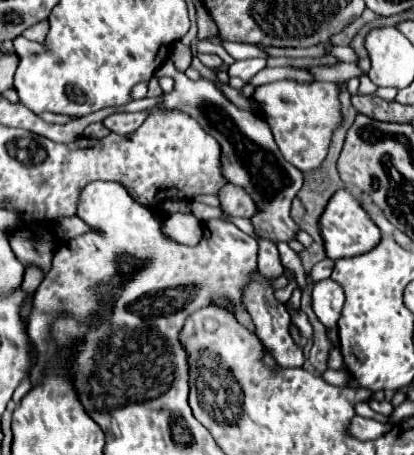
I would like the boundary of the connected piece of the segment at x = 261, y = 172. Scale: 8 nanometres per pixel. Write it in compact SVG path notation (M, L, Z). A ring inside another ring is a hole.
M167 60L155 72L155 76L169 76L175 82L173 90L165 94L165 102L159 108L161 110L177 108L177 110L187 112L195 120L199 120L203 130L221 144L221 160L223 160L225 178L231 184L243 186L253 196L255 204L261 210L257 216L251 218L255 224L255 230L261 236L259 238L259 272L261 276L269 280L279 278L283 274L283 264L279 264L279 252L277 252L275 240L293 240L301 232L301 228L291 220L289 210L285 208L285 204L289 204L289 198L285 198L283 192L303 188L303 182L305 182L303 172L283 158L281 150L277 148L273 140L273 132L269 124L265 124L265 120L259 114L241 110L235 104L231 104L223 96L223 92L215 86L213 80L209 78L191 80L185 76L185 72L177 70L171 60Z

